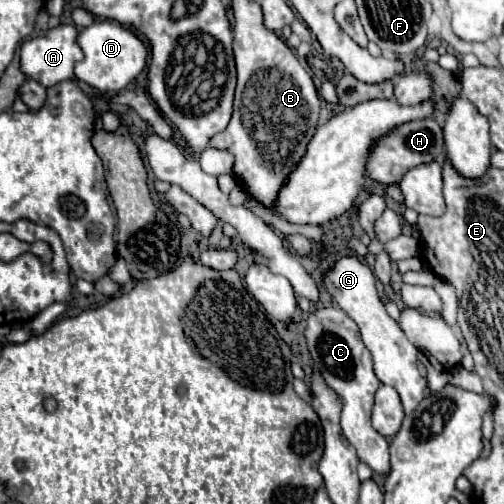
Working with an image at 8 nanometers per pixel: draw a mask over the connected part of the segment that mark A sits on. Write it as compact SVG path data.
M58 25L58 27L52 27L48 29L48 35L44 37L36 37L36 39L28 39L22 43L22 49L20 49L20 65L22 65L22 71L40 81L44 87L52 87L60 81L66 81L66 79L76 79L74 75L74 63L80 61L84 57L80 45L78 45L78 29L76 25Z

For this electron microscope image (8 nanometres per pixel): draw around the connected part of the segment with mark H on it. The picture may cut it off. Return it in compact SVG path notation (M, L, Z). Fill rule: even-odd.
M428 117L428 119L418 119L418 121L408 121L404 125L398 125L386 135L382 135L378 141L374 141L366 157L366 173L374 181L390 185L390 183L398 183L408 169L430 161L442 163L442 159L444 159L442 129L434 119Z

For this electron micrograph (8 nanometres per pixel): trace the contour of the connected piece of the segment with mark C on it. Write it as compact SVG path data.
M326 305L314 309L306 319L304 329L306 345L310 357L324 377L326 385L334 389L342 401L342 431L350 445L358 451L358 459L366 463L376 475L386 477L390 473L390 447L388 441L372 427L370 413L374 407L374 393L382 385L372 371L372 359L362 359L366 355L366 345L362 345L358 325L336 305Z

